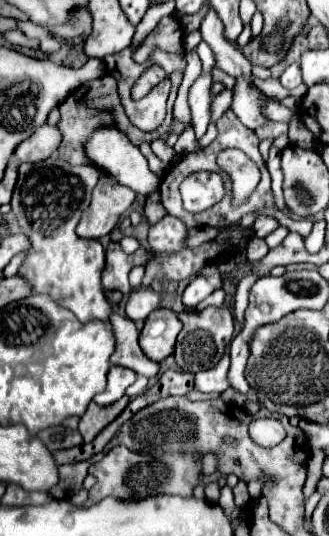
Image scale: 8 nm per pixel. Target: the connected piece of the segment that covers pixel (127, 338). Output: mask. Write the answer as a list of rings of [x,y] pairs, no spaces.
[[[112,312],[112,316],[110,316],[110,324],[114,330],[114,338],[116,338],[116,352],[112,354],[110,362],[116,366],[130,368],[138,376],[146,376],[146,378],[156,376],[160,366],[156,362],[152,362],[150,358],[146,358],[142,348],[138,346],[136,324],[132,320],[128,320],[126,316],[120,316],[116,312]]]

